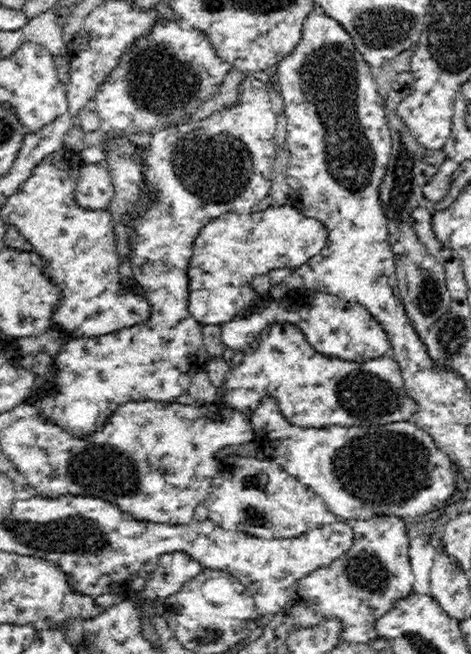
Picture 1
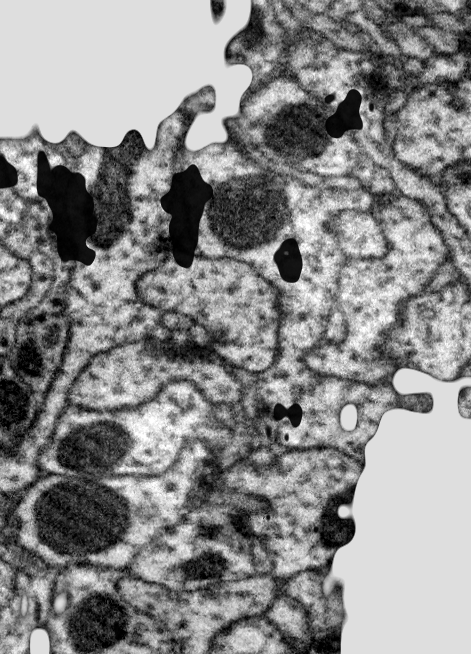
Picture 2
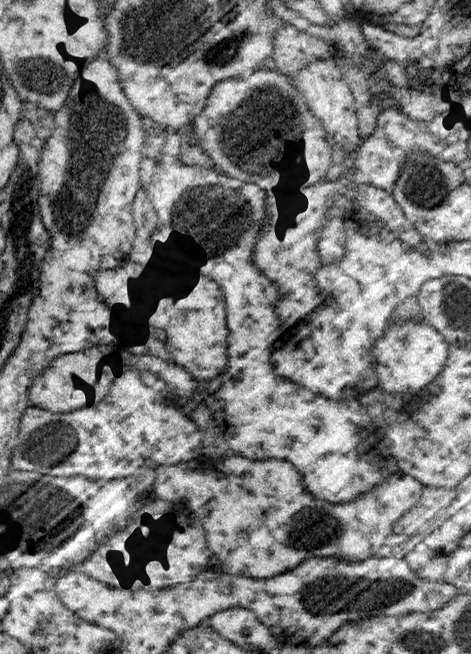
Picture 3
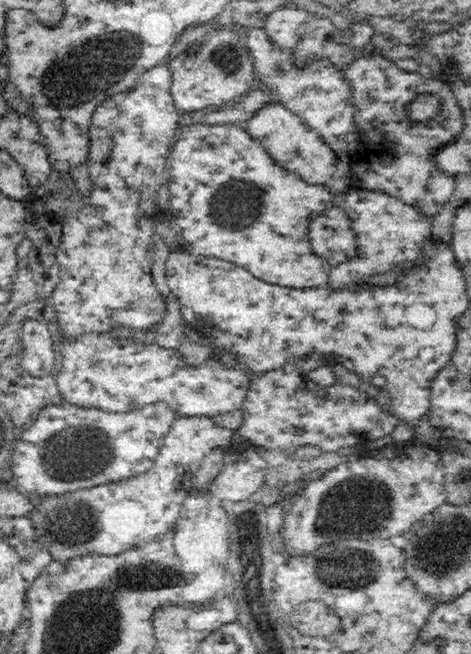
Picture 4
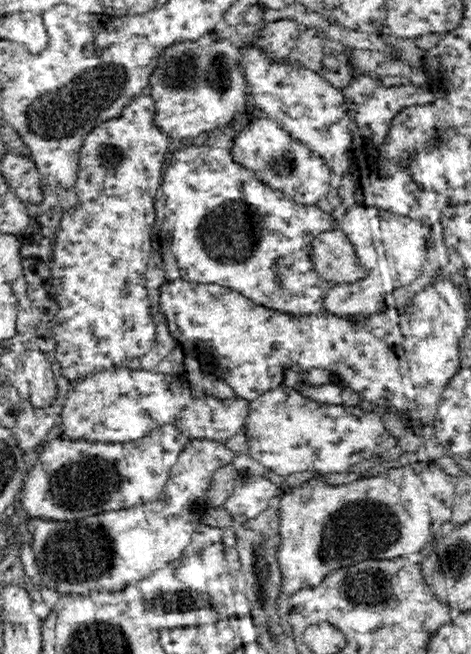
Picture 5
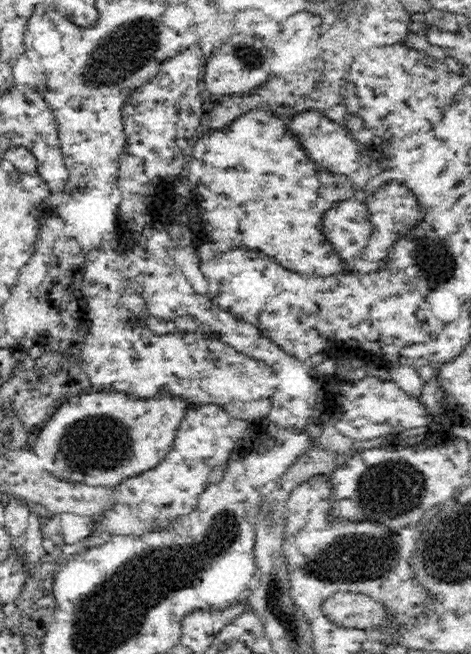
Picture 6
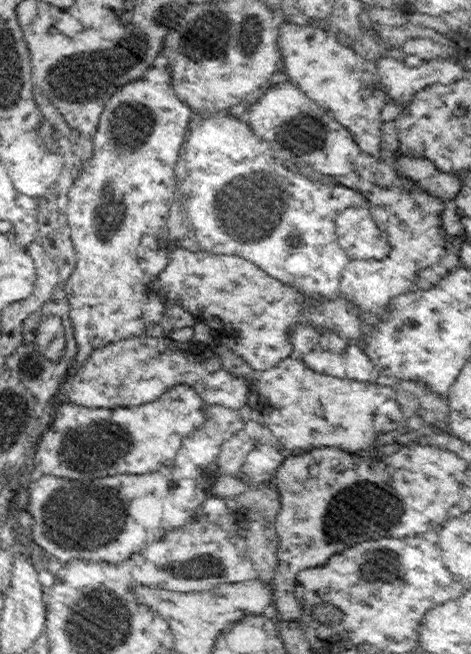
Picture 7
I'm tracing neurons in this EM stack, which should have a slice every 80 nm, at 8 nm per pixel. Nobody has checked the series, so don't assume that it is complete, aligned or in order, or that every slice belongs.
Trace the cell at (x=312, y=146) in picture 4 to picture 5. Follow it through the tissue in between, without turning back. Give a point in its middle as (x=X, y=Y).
(x=279, y=160)

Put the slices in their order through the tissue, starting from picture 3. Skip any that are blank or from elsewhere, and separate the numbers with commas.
3, 1, 2, 7, 5, 4, 6

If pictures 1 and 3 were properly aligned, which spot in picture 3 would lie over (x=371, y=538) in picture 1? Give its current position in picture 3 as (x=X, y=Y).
(x=42, y=586)

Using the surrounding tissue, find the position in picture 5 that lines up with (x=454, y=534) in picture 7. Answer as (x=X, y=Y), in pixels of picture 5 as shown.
(x=446, y=555)

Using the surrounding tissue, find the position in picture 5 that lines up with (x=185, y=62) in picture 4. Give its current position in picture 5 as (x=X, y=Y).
(x=176, y=87)

